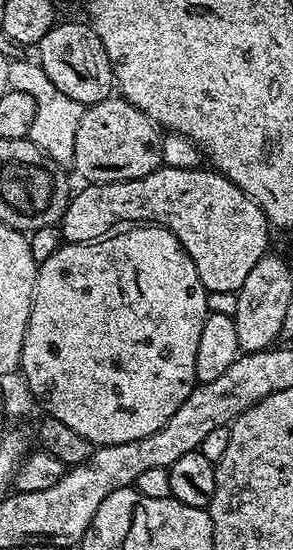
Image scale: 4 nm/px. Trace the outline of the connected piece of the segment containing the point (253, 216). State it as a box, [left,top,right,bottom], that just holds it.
[59,166,271,292]

